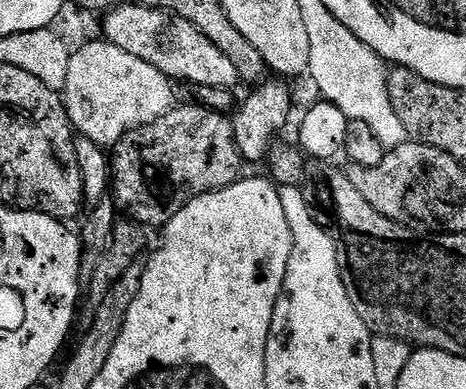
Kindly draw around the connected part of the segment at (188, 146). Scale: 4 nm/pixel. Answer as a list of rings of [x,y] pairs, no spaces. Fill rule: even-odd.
[[[199,104],[191,105],[177,105],[170,112],[166,112],[166,116],[154,120],[149,126],[140,126],[137,130],[128,131],[122,136],[122,140],[116,142],[110,154],[110,194],[117,211],[125,219],[138,222],[145,228],[163,228],[174,215],[182,212],[182,208],[186,208],[186,204],[190,204],[198,196],[208,194],[211,190],[237,185],[241,177],[242,159],[238,152],[238,144],[234,140],[231,117],[228,114],[219,114],[216,110],[207,110]]]

